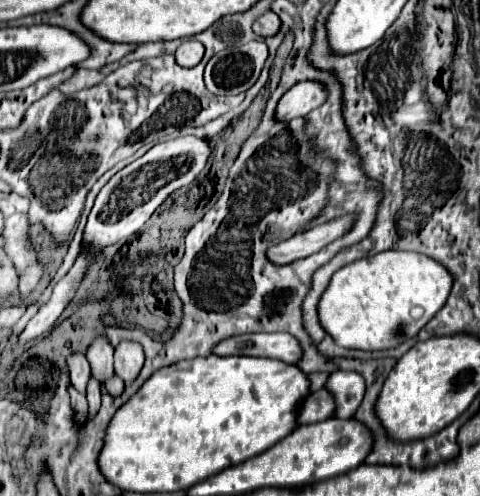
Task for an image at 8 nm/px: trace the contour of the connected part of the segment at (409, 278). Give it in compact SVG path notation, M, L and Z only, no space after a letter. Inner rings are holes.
M383 251L341 267L321 295L317 315L325 333L331 335L339 347L385 351L413 339L429 317L445 305L451 285L451 273L431 257L411 251ZM413 307L423 307L425 313L414 310L411 317L409 311Z

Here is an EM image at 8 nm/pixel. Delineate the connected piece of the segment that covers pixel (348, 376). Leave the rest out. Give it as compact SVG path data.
M333 371L325 383L325 389L333 395L337 409L335 417L349 419L357 411L363 393L365 393L365 381L361 375L353 371Z

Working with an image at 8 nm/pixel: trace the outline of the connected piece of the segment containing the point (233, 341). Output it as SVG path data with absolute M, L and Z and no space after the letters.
M243 333L219 341L213 347L213 355L245 355L245 357L269 357L283 363L295 363L301 359L299 341L289 333Z

